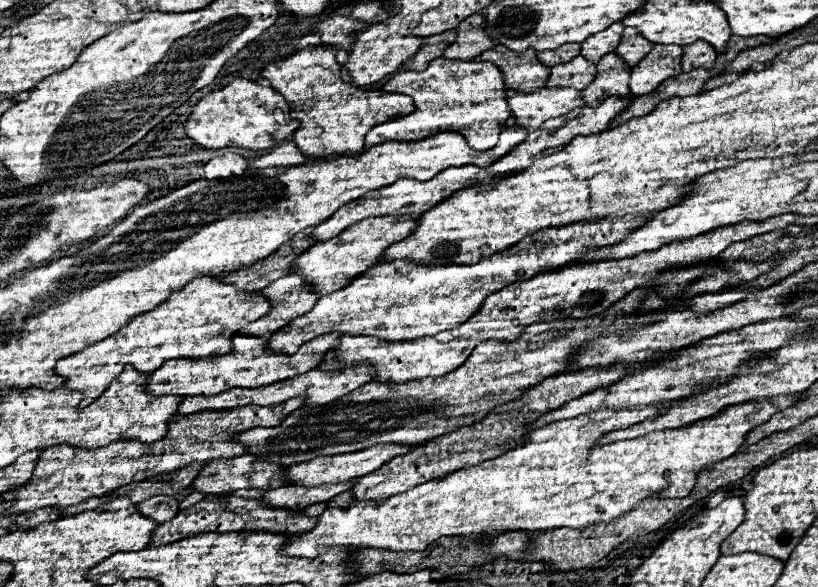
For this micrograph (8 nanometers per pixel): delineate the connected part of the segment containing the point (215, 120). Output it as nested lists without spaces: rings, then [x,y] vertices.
[[[236,78],[232,84],[224,86],[222,90],[210,92],[194,106],[194,112],[186,122],[186,134],[196,144],[208,150],[230,148],[230,146],[248,150],[266,150],[290,138],[298,130],[298,126],[300,122],[292,120],[290,106],[278,94],[278,90],[262,86],[258,82]]]

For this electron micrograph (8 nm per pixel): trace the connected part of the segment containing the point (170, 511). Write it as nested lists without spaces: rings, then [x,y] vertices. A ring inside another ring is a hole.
[[[152,496],[144,500],[138,510],[156,522],[168,522],[178,514],[180,502],[172,496]]]

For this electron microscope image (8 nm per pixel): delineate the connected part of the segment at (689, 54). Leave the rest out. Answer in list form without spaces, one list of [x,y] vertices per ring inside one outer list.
[[[694,42],[684,48],[682,56],[682,70],[694,70],[694,68],[712,68],[712,62],[716,62],[716,50],[708,42]]]

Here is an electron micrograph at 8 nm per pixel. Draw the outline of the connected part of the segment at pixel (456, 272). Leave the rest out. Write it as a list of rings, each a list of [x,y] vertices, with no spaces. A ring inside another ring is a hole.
[[[644,214],[640,218],[592,222],[590,234],[580,234],[568,242],[540,242],[528,236],[516,246],[483,258],[473,265],[448,264],[444,260],[425,264],[407,260],[380,263],[350,282],[346,288],[322,296],[312,312],[292,320],[284,330],[278,330],[270,338],[270,350],[296,354],[304,342],[310,342],[312,338],[328,332],[342,332],[352,336],[366,334],[382,340],[416,340],[422,336],[434,336],[472,318],[488,294],[502,290],[512,282],[528,280],[544,270],[560,270],[572,262],[578,262],[584,250],[614,246],[616,242],[622,242],[632,230],[636,230],[636,226],[642,226],[648,218],[650,216]]]

